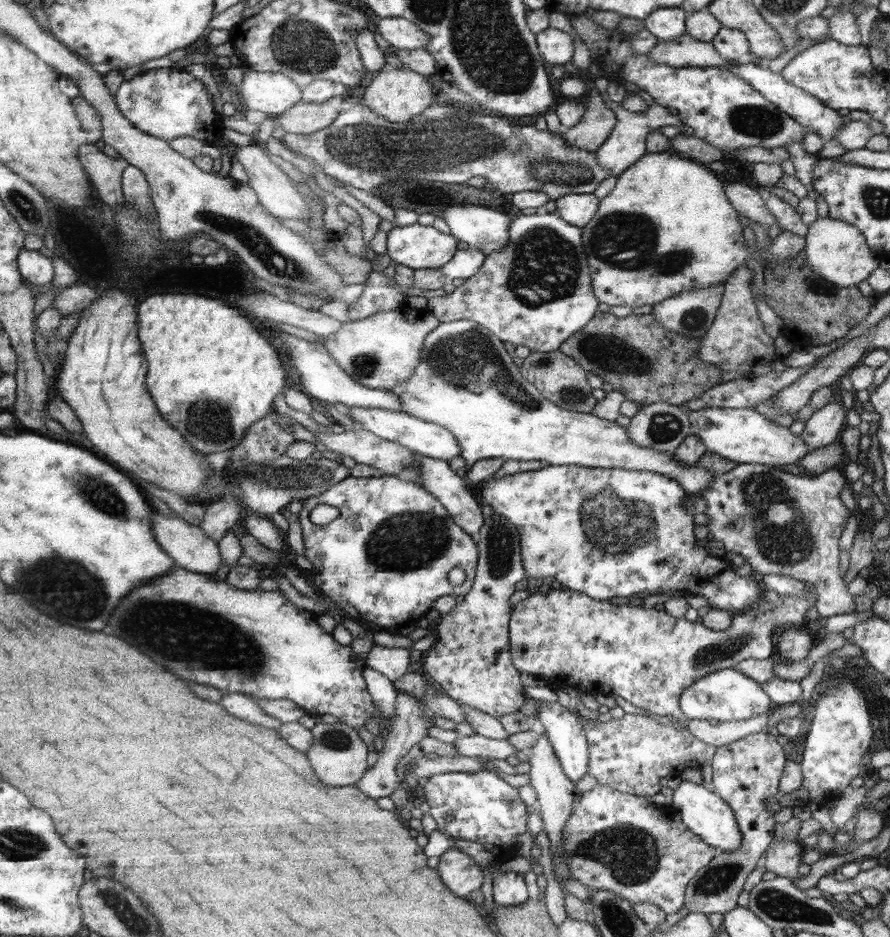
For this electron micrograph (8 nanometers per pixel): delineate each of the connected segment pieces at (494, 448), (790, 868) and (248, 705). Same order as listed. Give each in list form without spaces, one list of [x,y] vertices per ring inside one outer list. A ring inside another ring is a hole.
[[[458,320],[458,322],[444,322],[441,323],[438,328],[428,333],[427,340],[424,341],[423,356],[420,356],[420,364],[416,365],[414,373],[410,380],[400,383],[400,385],[390,389],[390,392],[394,392],[398,396],[398,400],[402,402],[402,412],[414,416],[414,418],[424,419],[426,422],[436,423],[438,426],[450,430],[452,434],[456,436],[456,440],[460,444],[460,451],[462,452],[461,458],[467,463],[464,467],[469,470],[476,462],[484,461],[485,459],[503,459],[518,460],[529,462],[532,460],[540,460],[546,465],[559,465],[559,466],[584,466],[585,468],[622,468],[624,470],[646,470],[652,473],[658,473],[667,478],[676,480],[680,486],[684,488],[684,491],[688,495],[700,496],[704,490],[707,490],[707,486],[711,485],[711,481],[715,478],[716,474],[709,472],[708,470],[699,467],[684,467],[675,462],[672,453],[659,452],[652,448],[642,448],[638,444],[634,444],[630,440],[630,435],[626,427],[618,425],[614,420],[604,420],[604,418],[598,418],[596,414],[584,413],[584,412],[572,412],[572,410],[564,410],[561,406],[556,406],[556,403],[550,402],[548,398],[544,398],[540,394],[539,389],[530,384],[522,372],[520,372],[518,366],[513,362],[512,356],[504,349],[504,343],[496,336],[494,336],[489,330],[486,330],[484,326],[472,322],[472,320]]]
[[[780,839],[772,840],[764,852],[764,868],[795,881],[800,878],[798,866],[802,862],[805,849],[799,840]]]
[[[224,693],[224,697],[220,699],[220,706],[228,711],[228,714],[235,715],[236,718],[256,723],[262,727],[268,727],[269,730],[277,731],[282,722],[268,715],[260,708],[257,700],[248,695],[238,693]]]

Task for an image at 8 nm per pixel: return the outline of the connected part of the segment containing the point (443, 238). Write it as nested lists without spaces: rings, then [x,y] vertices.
[[[433,225],[395,226],[387,232],[390,259],[414,270],[442,268],[455,258],[458,239]]]

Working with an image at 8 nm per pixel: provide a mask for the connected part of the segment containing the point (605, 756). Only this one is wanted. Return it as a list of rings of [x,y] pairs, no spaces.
[[[626,713],[623,717],[602,722],[580,716],[590,747],[588,774],[600,785],[611,786],[626,794],[654,796],[660,792],[660,776],[676,776],[686,768],[699,768],[712,762],[716,747],[690,734],[687,728],[670,728],[646,715]]]

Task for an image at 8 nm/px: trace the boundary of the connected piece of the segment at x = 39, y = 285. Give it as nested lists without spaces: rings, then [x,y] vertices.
[[[24,247],[19,257],[19,264],[24,280],[36,289],[43,289],[53,279],[54,268],[51,258],[42,256],[36,250],[26,250]]]

